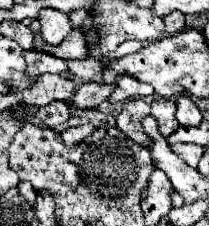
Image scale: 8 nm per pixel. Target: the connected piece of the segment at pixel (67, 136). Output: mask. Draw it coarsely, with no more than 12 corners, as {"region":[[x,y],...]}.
{"region":[[89,123],[61,131],[65,145],[75,145],[93,127]]}

